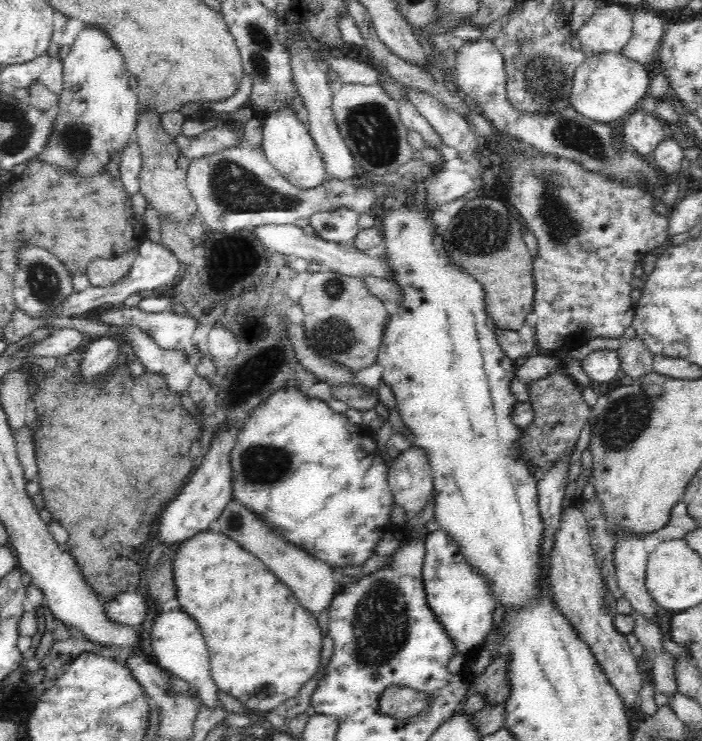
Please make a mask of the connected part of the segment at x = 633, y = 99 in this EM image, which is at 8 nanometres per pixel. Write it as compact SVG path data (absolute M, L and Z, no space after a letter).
M622 53L594 54L578 66L572 76L568 104L583 118L611 125L639 108L640 101L649 93L648 72L642 64L630 60Z

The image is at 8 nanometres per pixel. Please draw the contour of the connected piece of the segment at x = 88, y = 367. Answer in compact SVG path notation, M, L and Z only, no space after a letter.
M99 337L91 340L83 356L83 378L92 378L93 375L107 372L116 362L119 350L119 339Z

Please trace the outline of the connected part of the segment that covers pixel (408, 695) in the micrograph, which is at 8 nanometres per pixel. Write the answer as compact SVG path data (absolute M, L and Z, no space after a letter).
M394 685L388 687L379 698L378 713L392 718L412 718L424 710L424 693Z

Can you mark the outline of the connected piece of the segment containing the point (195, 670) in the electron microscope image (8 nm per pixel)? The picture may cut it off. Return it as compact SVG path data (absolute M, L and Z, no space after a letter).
M166 612L154 620L150 635L151 660L161 670L174 674L188 682L189 685L195 686L197 688L196 696L204 706L208 708L220 706L217 698L218 688L210 676L210 656L208 656L204 638L202 638L196 622L192 622L192 618L188 618L188 614L184 614L184 612Z

